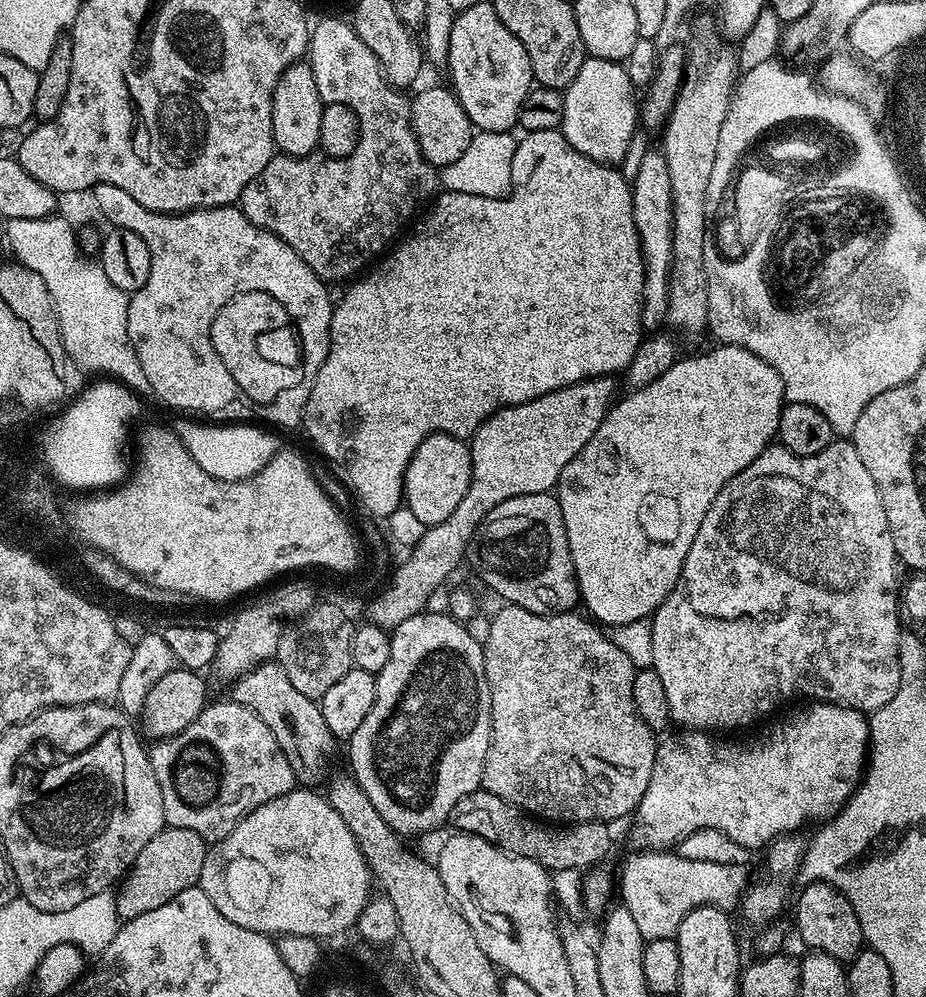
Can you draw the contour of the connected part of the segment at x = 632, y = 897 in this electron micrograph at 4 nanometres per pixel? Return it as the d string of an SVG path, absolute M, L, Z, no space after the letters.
M675 850L663 852L641 851L639 854L632 854L624 866L624 900L623 907L634 914L634 923L638 930L642 930L645 941L657 940L658 938L673 938L676 935L678 926L690 910L698 910L698 906L714 906L725 910L732 910L740 903L744 889L750 883L748 868L742 864L725 864L719 862L693 862L690 858L682 858Z

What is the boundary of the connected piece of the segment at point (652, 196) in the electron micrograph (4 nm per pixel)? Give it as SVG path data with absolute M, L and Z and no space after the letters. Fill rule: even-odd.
M654 148L640 160L632 177L632 209L635 228L638 230L640 252L643 254L643 329L654 332L663 327L669 310L669 272L673 260L673 210L670 172L666 167L663 151Z

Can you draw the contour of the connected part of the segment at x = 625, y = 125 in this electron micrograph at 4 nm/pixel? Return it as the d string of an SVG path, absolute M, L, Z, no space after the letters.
M588 56L574 82L570 82L563 93L564 113L560 128L577 157L584 159L585 156L596 164L619 165L638 133L638 89L630 82L630 74L626 74L623 63Z

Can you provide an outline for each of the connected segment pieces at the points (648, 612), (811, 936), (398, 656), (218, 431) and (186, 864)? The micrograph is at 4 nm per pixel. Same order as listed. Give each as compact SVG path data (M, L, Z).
M720 344L715 347L709 352L702 353L701 356L688 356L685 360L684 357L677 359L664 374L655 378L654 382L650 382L642 390L621 395L604 415L598 430L594 430L594 438L590 438L590 442L586 442L586 446L582 446L580 453L568 463L566 470L562 470L560 483L554 489L556 501L562 510L562 518L566 522L566 538L570 542L576 584L580 587L580 600L588 607L587 615L601 625L613 626L637 622L639 619L651 617L659 610L664 599L674 590L682 574L686 554L690 554L690 546L694 543L694 534L698 534L698 526L702 518L706 518L706 510L710 510L722 486L726 486L730 478L746 470L746 466L750 466L750 462L754 462L754 458L758 458L758 454L765 452L777 439L778 422L786 403L784 383L778 370L774 370L770 362L758 358L758 354L745 348L733 344Z
M805 884L799 889L800 897L796 900L796 932L805 944L805 949L814 952L825 952L841 962L851 960L865 947L862 926L854 914L854 906L844 893L829 884Z
M425 610L416 616L406 618L406 622L402 622L396 628L391 629L390 658L386 661L386 666L382 666L382 670L375 673L376 697L374 698L374 706L370 706L370 714L366 714L362 726L358 726L358 730L354 730L352 739L346 744L348 760L352 763L351 775L356 777L357 782L362 786L362 790L366 790L366 798L370 798L370 802L374 802L374 810L378 810L378 814L382 814L382 818L386 818L386 826L393 828L396 835L401 838L420 836L423 832L434 831L443 820L445 823L451 817L454 806L458 806L458 802L462 798L466 798L466 794L477 791L478 782L482 778L482 770L484 769L486 750L490 746L492 703L490 702L490 686L486 682L483 643L472 638L467 627L455 616L444 612L443 614Z
M178 416L178 419L174 422L171 421L171 430L182 441L183 445L186 446L187 452L198 462L198 466L219 480L244 480L246 477L252 476L262 466L266 466L267 462L270 462L270 458L278 451L281 451L282 448L279 438L270 433L273 431L250 422L226 422L223 424L200 422L204 424L198 424L191 422L191 420L193 419L188 416Z
M165 826L158 834L154 834L154 838L142 846L142 854L138 854L127 876L115 889L116 913L121 921L138 918L138 914L146 914L170 902L174 894L182 894L182 890L197 887L208 849L209 845L201 836L194 834L194 830Z

